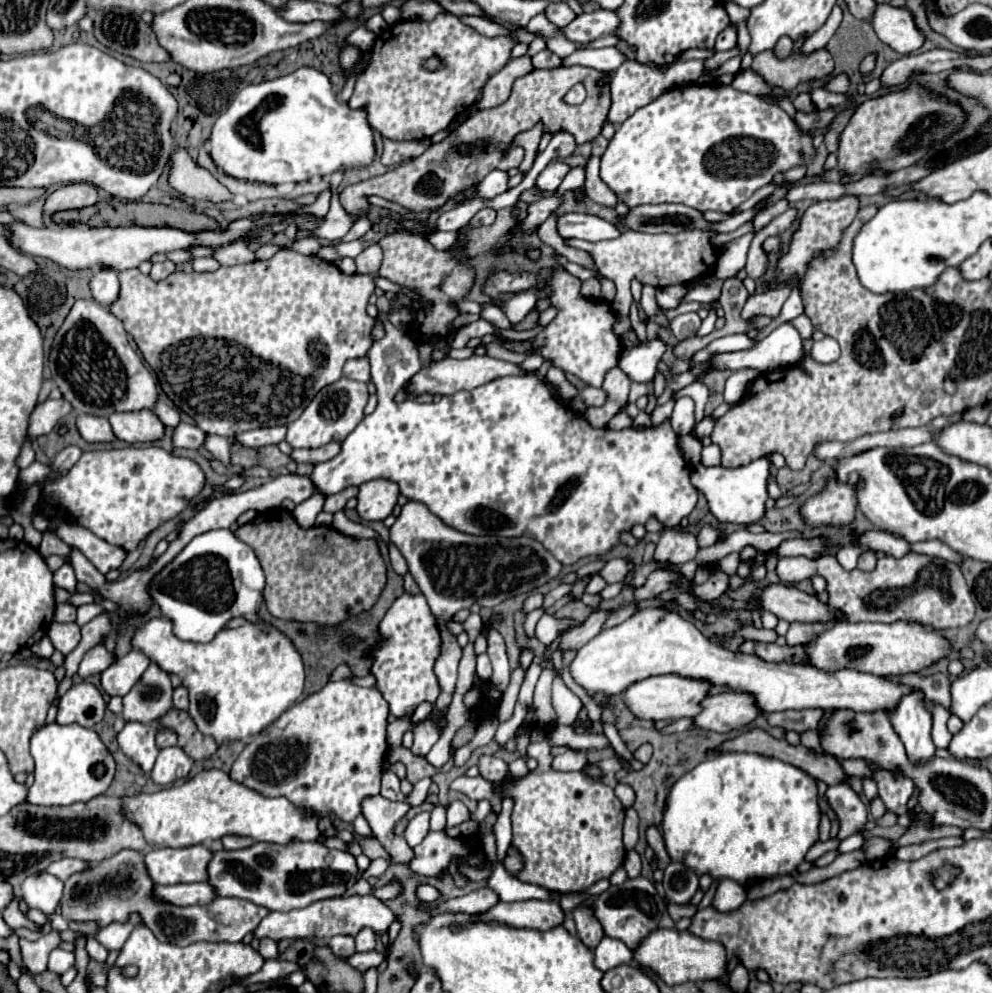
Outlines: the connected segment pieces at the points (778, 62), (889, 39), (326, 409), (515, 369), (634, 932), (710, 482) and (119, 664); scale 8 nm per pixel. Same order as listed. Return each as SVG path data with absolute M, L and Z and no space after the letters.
M825 49L815 51L811 57L795 53L787 59L777 59L773 51L763 51L753 57L751 69L757 71L767 83L791 93L801 81L827 77L833 71L833 59Z
M879 3L873 11L871 25L877 37L901 55L909 55L923 45L923 35L915 29L913 17L907 9L895 9Z
M341 377L339 381L327 385L325 389L321 389L315 399L305 407L305 411L301 413L301 417L297 421L293 421L287 429L287 443L293 449L299 447L321 447L329 441L337 441L341 443L363 419L363 409L367 405L367 383L359 383L347 377Z
M473 355L469 359L463 359L463 361L457 361L457 359L443 359L443 361L437 361L437 363L431 363L429 367L423 367L413 379L411 379L411 385L407 387L409 395L411 397L417 397L421 393L431 393L431 395L453 395L457 391L463 391L463 389L475 389L479 385L485 385L493 379L499 379L499 377L509 377L509 375L535 375L537 371L523 371L521 365L515 365L515 363L509 363L509 361L501 361L501 359L493 359L489 355Z
M645 877L627 879L623 885L617 885L617 887L611 885L605 893L601 893L597 899L593 899L591 905L605 929L605 935L613 937L613 939L621 939L629 949L637 949L649 933L657 931L659 921L661 921L663 913L667 911L667 903L661 899L655 885Z
M761 457L751 465L739 469L725 469L725 467L705 467L695 465L691 471L691 483L705 493L709 501L709 509L719 523L739 523L751 525L765 517L765 501L767 501L767 477L769 477L771 459Z
M131 651L101 673L101 689L111 697L125 697L131 687L139 681L149 663L151 661L145 653Z

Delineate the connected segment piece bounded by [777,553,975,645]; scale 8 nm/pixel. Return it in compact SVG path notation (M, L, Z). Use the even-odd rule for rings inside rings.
M907 553L901 559L895 557L883 557L877 561L877 567L873 571L845 571L835 555L821 555L815 559L807 557L783 557L777 563L777 575L785 583L799 583L803 579L821 575L827 581L827 595L829 595L829 609L833 613L839 613L839 617L829 621L815 621L815 623L791 623L787 631L787 643L809 643L817 639L823 631L831 629L839 621L879 621L879 623L891 623L897 619L913 619L925 625L931 625L933 629L951 629L951 627L963 627L971 623L975 615L973 597L967 589L967 583L963 579L963 573L957 563L929 557L929 555L917 555Z

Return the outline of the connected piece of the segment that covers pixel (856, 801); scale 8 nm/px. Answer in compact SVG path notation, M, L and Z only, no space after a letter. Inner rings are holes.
M845 783L831 785L831 787L827 787L825 797L827 797L829 807L837 813L839 823L841 823L841 829L837 835L839 841L843 841L851 833L863 829L863 825L867 821L867 807L863 805L859 795L849 785L845 785Z

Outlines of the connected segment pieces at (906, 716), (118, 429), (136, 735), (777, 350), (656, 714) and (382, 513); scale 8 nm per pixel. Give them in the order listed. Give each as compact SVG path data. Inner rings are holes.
M915 691L899 703L895 713L889 713L891 723L905 745L907 757L913 765L929 763L935 757L935 745L931 739L931 715L923 709L923 693Z
M145 409L139 413L113 413L109 423L117 439L127 441L129 445L159 441L165 435L165 425L159 421L159 417Z
M125 723L123 731L117 735L119 747L127 757L131 757L145 773L149 773L157 759L157 745L155 745L157 727L145 723Z
M783 323L781 327L777 327L775 331L771 331L765 339L761 339L753 349L749 349L749 351L733 351L733 353L715 353L711 359L707 359L707 361L703 361L703 363L697 363L697 365L693 365L687 373L683 373L683 375L679 375L677 377L677 381L675 383L669 383L667 385L667 389L665 389L665 393L657 399L657 405L661 405L661 403L665 403L665 401L669 401L671 399L671 393L673 391L677 391L677 389L681 389L681 387L685 387L685 385L689 385L693 379L697 379L697 377L701 377L703 373L707 373L707 371L737 371L737 369L743 369L743 367L753 367L753 369L759 369L759 371L763 371L763 373L767 373L767 371L775 371L775 369L785 369L785 367L791 367L791 365L795 365L799 359L801 359L801 355L803 355L803 343L801 343L801 335L799 335L799 331L791 325L791 323Z
M659 675L659 677L647 677L631 685L625 691L625 701L639 719L651 719L651 721L673 719L675 721L681 717L699 715L701 701L709 695L711 687L713 685L707 679L691 679L691 677L681 677L681 675Z
M371 479L359 487L357 513L365 521L383 521L393 513L399 497L397 483L389 479Z

